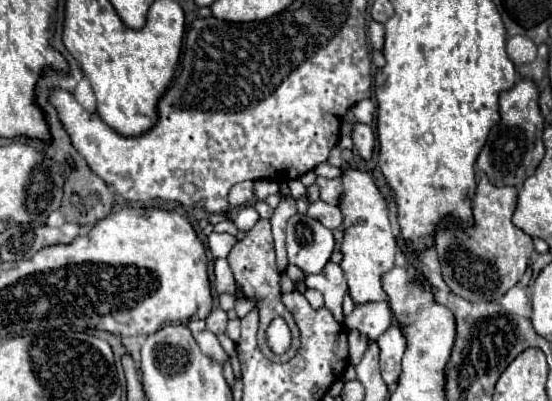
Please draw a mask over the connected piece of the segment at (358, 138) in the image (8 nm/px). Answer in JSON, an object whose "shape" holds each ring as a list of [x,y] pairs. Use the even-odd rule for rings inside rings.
{"shape":[[[355,123],[355,129],[353,129],[353,145],[357,149],[357,153],[369,161],[373,157],[373,147],[375,147],[375,135],[373,135],[373,129],[369,125],[361,125],[361,123]]]}

